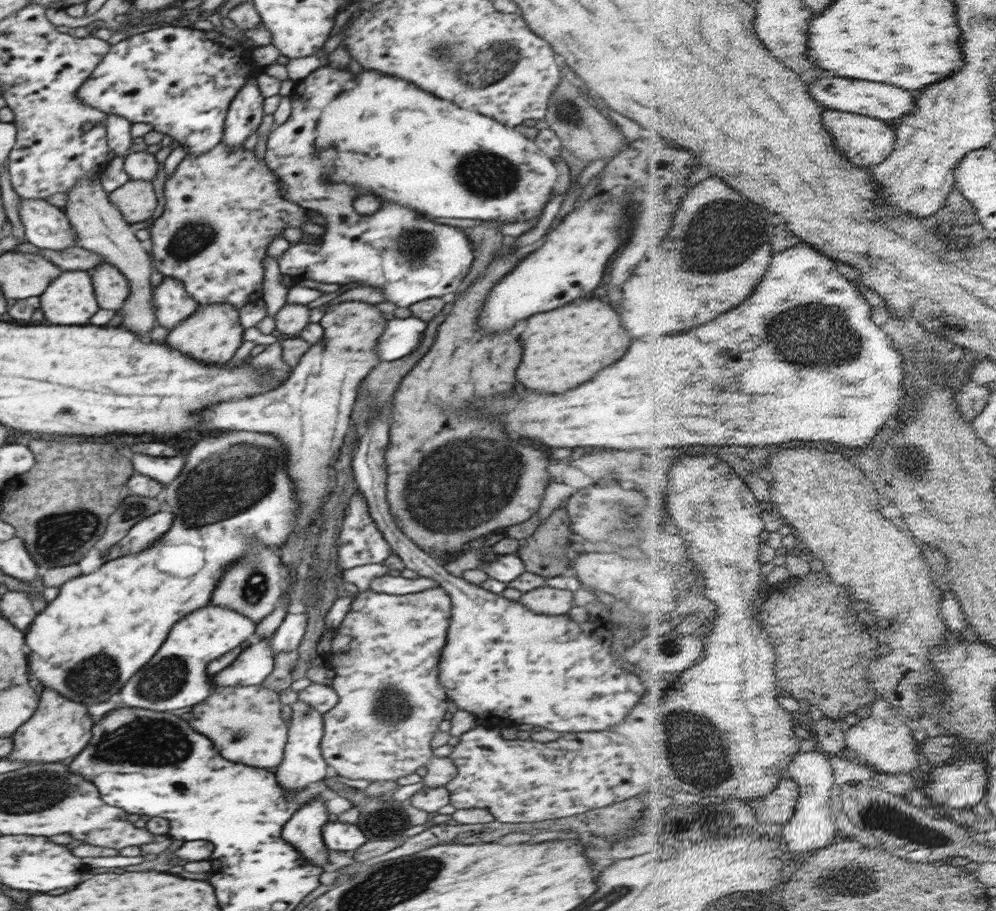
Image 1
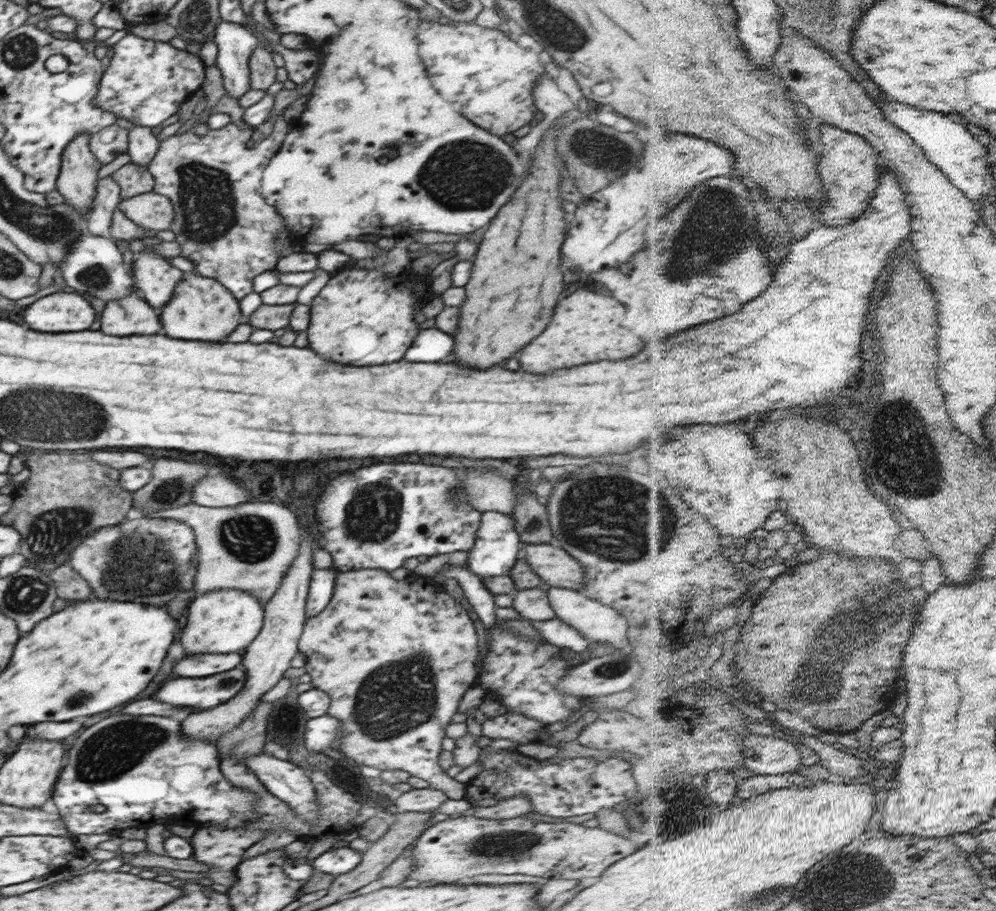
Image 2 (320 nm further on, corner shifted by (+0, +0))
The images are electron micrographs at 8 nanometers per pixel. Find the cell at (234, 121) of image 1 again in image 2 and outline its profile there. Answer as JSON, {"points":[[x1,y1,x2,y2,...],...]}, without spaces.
{"points":[[220,21,211,39,218,47,215,65,220,69,225,92,238,100,251,89,249,59,260,45,249,27]]}

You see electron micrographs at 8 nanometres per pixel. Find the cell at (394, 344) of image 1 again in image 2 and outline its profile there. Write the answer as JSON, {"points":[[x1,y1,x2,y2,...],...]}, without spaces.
{"points":[[434,326,422,328,404,360,408,362,440,362,454,350,454,338,436,330]]}

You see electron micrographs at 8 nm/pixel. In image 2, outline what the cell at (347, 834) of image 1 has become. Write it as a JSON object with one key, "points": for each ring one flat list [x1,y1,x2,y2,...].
{"points":[[350,847,330,849,311,861,316,873,347,874,360,864,363,853]]}

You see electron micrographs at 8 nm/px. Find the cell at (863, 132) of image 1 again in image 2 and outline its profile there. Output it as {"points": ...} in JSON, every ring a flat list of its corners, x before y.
{"points":[[823,123,822,152,819,173,824,179,824,186,828,191,828,204,821,206,822,224,828,226,846,226,854,224,867,210,877,197,881,183,880,164,882,157,879,150,864,135,844,130,833,124]]}

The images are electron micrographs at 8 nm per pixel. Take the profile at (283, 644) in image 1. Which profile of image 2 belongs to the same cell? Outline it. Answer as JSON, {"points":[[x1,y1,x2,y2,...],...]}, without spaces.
{"points":[[315,568,311,572,305,613,307,618,323,612,331,601,337,572,334,569]]}

